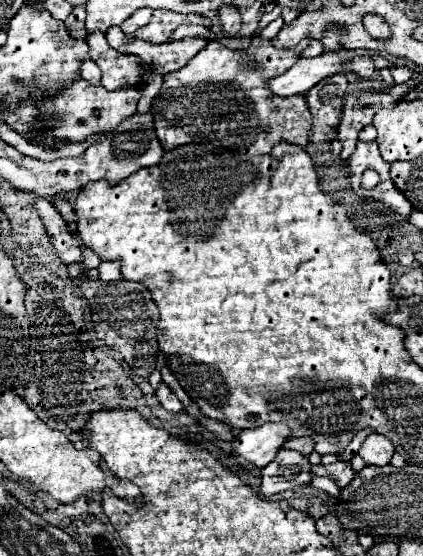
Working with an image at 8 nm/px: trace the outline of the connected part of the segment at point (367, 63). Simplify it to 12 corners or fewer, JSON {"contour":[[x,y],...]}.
{"contour":[[356,56],[350,70],[370,78],[376,70],[370,56]]}

